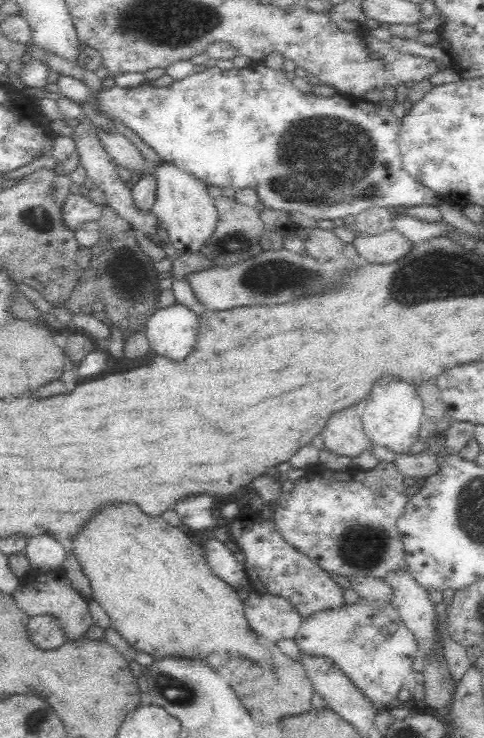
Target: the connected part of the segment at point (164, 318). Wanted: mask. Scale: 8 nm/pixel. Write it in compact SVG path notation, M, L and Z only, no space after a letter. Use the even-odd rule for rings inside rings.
M180 304L154 312L144 332L152 352L174 362L184 360L196 346L199 318Z

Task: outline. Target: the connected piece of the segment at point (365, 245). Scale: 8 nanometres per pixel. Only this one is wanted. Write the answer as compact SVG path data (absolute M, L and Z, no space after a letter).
M394 228L375 236L357 234L352 246L366 262L377 265L392 264L404 258L415 247Z

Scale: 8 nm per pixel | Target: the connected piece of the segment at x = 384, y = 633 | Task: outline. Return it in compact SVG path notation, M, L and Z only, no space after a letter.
M360 597L356 604L324 608L303 618L294 638L302 653L330 658L343 675L378 710L399 706L398 694L413 673L418 646L397 608L382 600Z

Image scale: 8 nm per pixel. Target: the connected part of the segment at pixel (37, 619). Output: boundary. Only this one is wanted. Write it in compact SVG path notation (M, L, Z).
M36 615L26 622L26 632L30 642L38 649L52 651L65 644L64 631L58 619L52 615Z

